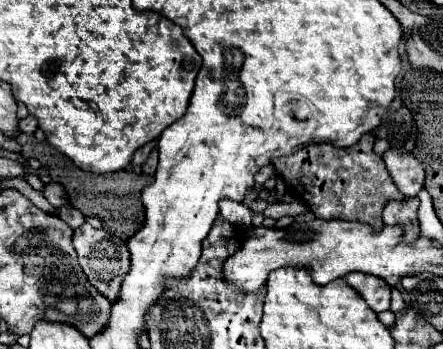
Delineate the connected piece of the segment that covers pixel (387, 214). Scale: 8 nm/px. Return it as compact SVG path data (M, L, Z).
M404 198L404 200L388 200L382 212L384 224L388 226L404 226L406 234L404 240L416 240L420 234L418 224L418 198Z

